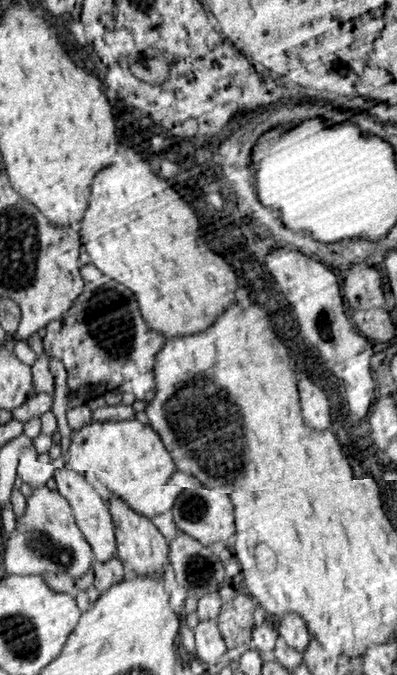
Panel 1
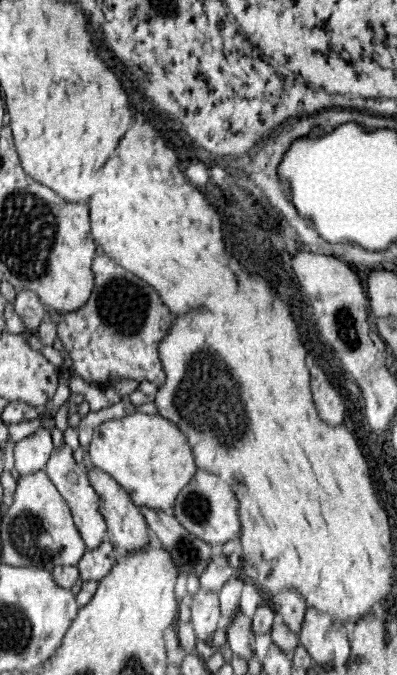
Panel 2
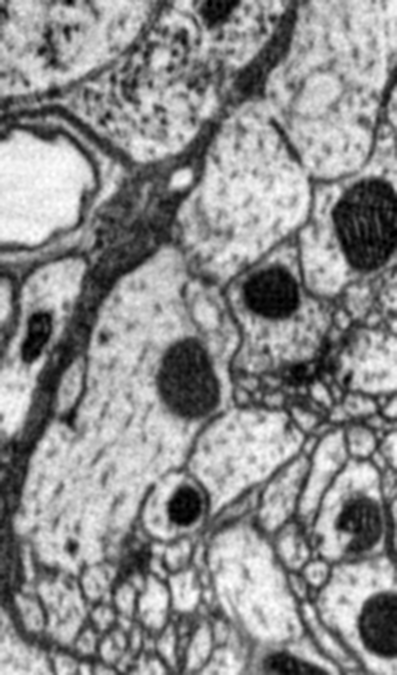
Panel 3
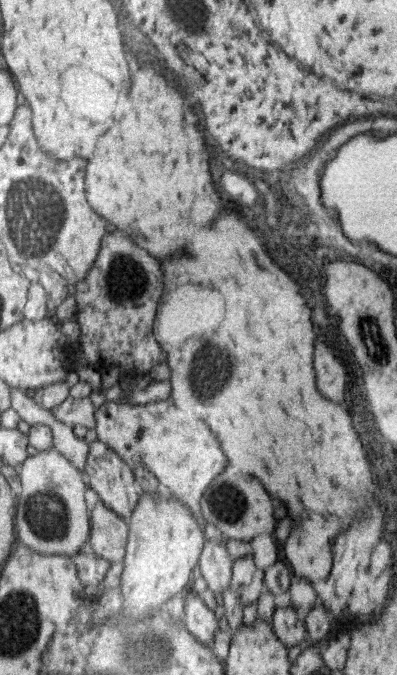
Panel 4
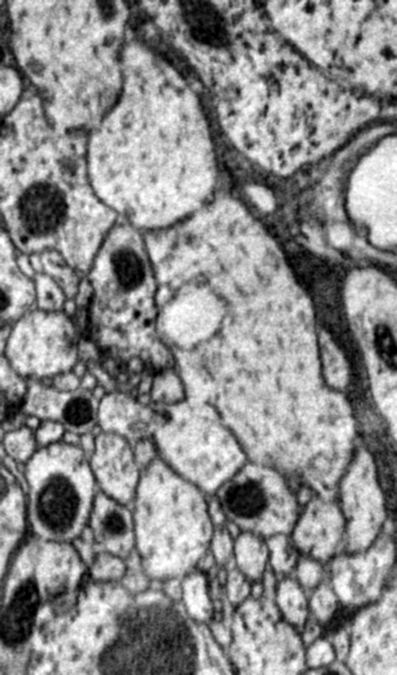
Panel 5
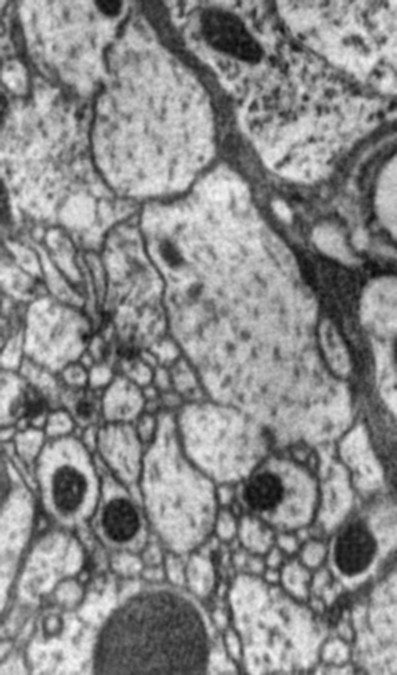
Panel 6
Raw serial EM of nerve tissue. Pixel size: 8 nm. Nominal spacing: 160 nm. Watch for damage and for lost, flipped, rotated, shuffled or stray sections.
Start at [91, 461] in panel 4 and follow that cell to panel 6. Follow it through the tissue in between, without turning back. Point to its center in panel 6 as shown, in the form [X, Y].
[119, 444]

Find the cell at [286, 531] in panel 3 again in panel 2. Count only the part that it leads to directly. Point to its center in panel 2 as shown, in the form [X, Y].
[95, 566]

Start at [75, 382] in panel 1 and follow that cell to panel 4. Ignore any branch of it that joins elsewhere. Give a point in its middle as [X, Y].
[117, 304]

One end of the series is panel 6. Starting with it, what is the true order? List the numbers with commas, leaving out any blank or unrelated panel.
6, 5, 4, 3, 2, 1

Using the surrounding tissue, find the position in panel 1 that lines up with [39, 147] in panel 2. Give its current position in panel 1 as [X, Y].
[29, 146]

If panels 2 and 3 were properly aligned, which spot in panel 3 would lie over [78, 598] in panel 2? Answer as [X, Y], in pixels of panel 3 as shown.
[318, 598]

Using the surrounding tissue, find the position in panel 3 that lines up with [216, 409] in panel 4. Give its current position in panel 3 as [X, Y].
[180, 409]

